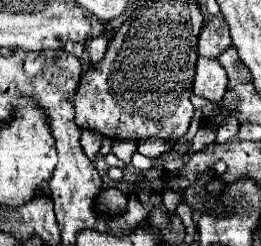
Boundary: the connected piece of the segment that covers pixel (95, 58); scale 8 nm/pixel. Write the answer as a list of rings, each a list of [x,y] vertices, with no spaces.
[[[104,36],[94,38],[94,40],[90,40],[90,42],[86,44],[88,68],[94,68],[94,66],[102,60],[102,56],[104,56],[104,52],[106,52],[106,46],[108,46],[108,38],[104,38]]]

